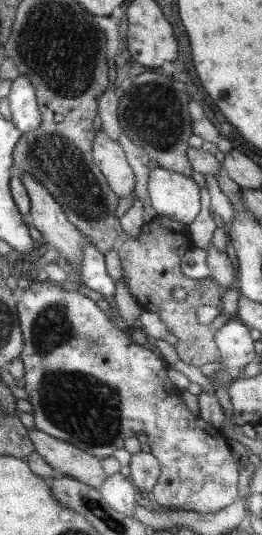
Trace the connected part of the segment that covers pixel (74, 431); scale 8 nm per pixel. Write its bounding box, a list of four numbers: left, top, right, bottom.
[17,281,238,514]

